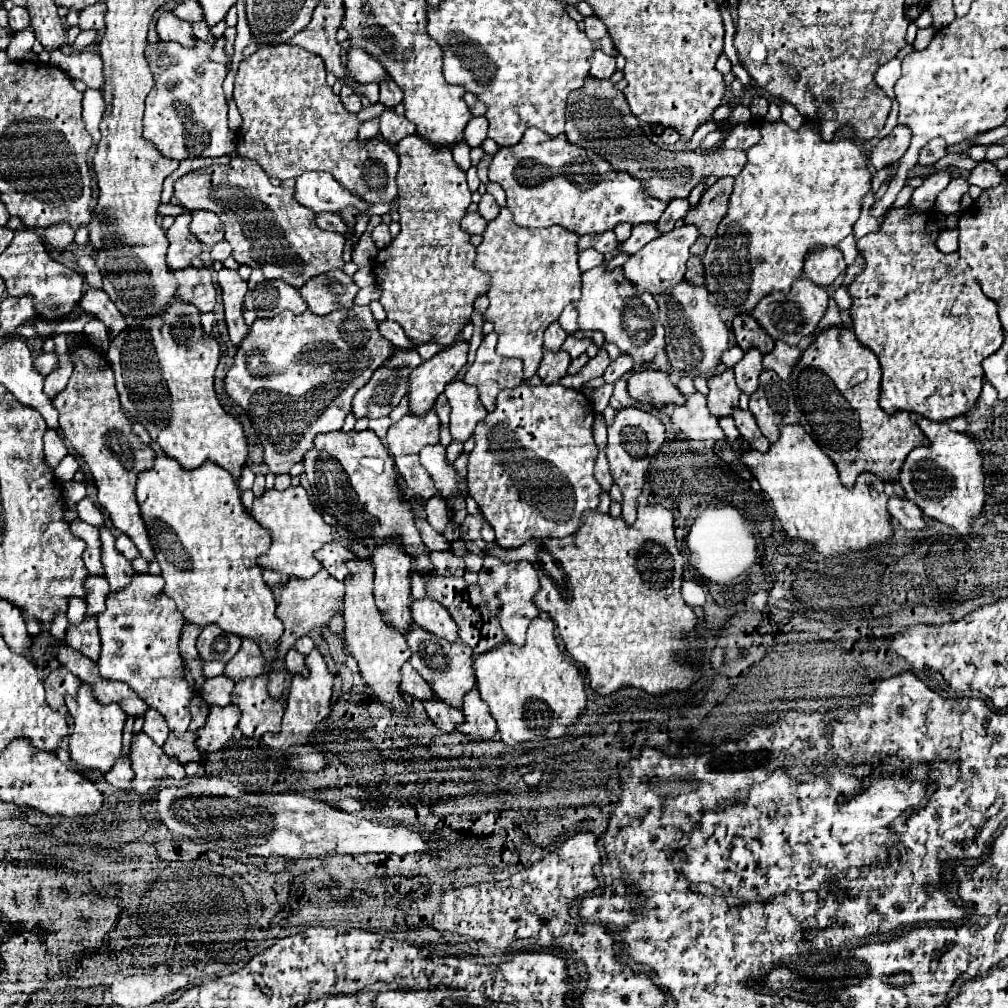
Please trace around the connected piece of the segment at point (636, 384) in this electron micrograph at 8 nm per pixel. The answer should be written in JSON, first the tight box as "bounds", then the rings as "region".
{"bounds":[628,371,686,407],"region":[[[662,371],[630,373],[628,393],[636,401],[648,403],[652,407],[666,407],[670,403],[674,403],[674,405],[686,403],[686,397],[676,389],[676,385],[670,381],[670,377]]]}

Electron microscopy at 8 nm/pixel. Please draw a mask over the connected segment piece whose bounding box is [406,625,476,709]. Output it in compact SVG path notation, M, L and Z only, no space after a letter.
M414 625L406 633L406 641L412 651L412 657L410 657L412 669L420 673L420 677L432 687L434 695L440 701L446 701L446 705L450 705L454 709L462 709L462 697L466 693L470 693L470 689L476 689L474 667L472 667L472 649L460 641L454 641L454 643L442 641L440 637L430 635L426 629L422 629L418 625Z

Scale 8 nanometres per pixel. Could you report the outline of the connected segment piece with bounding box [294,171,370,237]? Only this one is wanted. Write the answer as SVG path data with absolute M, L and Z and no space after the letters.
M312 171L312 173L302 173L296 179L296 201L308 209L312 209L314 213L340 213L346 207L354 207L358 211L358 219L356 219L356 235L360 237L366 231L366 225L370 221L370 217L366 217L368 211L368 203L358 197L356 193L350 193L348 189L344 189L330 173L322 173L322 171Z

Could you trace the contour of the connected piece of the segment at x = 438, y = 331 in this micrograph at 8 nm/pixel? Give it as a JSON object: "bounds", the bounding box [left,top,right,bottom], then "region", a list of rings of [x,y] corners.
{"bounds":[372,135,490,347],"region":[[[408,135],[396,145],[396,151],[400,155],[396,183],[402,231],[394,237],[390,247],[378,251],[372,261],[378,285],[382,289],[380,303],[384,305],[388,319],[396,321],[414,345],[434,341],[442,347],[450,347],[462,329],[472,321],[474,301],[490,289],[490,275],[474,265],[476,247],[470,243],[470,235],[460,229],[460,221],[472,203],[472,193],[466,185],[466,173],[454,163],[450,149],[434,149],[434,145],[428,145],[428,141],[420,135]]]}

